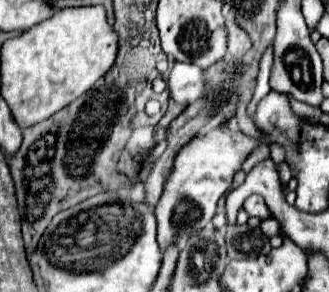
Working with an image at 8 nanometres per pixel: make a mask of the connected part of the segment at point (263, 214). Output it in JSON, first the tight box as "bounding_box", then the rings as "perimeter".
{"bounding_box":[244,194,270,220],"perimeter":[[[258,194],[246,198],[246,202],[244,202],[244,210],[246,210],[250,216],[256,216],[256,218],[260,218],[260,220],[270,218],[270,210],[266,208],[266,202],[264,202],[262,196],[258,196]]]}

